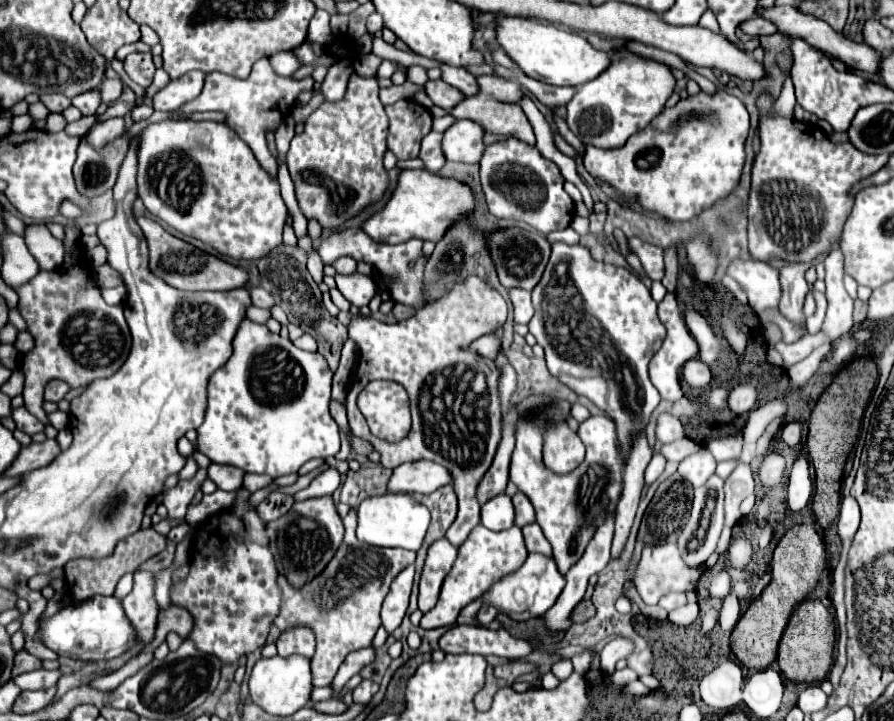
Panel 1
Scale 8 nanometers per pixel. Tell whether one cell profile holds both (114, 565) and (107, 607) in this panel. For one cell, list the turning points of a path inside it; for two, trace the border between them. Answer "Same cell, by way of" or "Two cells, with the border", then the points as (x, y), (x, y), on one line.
Two cells, with the border (76, 603), (80, 603), (80, 601), (85, 601), (94, 598), (98, 595), (108, 597), (114, 595)

